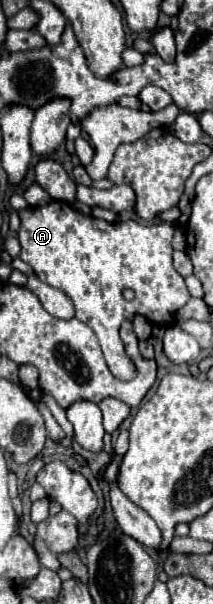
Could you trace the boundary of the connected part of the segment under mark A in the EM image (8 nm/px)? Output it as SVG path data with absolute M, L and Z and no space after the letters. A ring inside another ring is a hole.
M57 199L21 209L19 217L19 259L29 263L43 283L61 289L73 301L75 317L95 331L109 371L121 381L131 381L137 369L119 339L121 323L135 313L143 313L153 325L171 325L177 309L191 297L183 277L175 271L171 261L171 237L175 227L171 223L107 223L83 215L71 203ZM125 289L135 293L133 301L123 297Z

